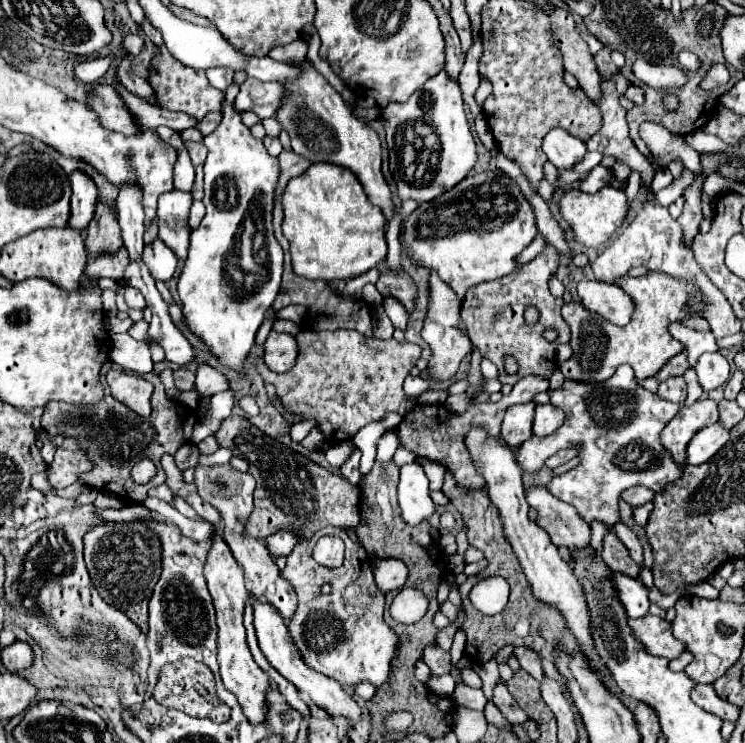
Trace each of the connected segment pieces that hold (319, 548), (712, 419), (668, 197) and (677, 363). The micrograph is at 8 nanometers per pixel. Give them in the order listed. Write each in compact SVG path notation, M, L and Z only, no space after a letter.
M331 535L321 537L313 549L313 559L325 567L341 567L343 555L345 555L343 541L339 537L331 537Z
M699 399L693 405L683 405L679 413L663 429L661 443L667 447L667 451L671 451L673 459L681 463L685 459L685 449L691 437L699 429L717 423L717 419L719 419L719 407L717 401L713 399Z
M683 175L683 179L675 179L669 187L665 187L665 189L661 189L661 191L657 191L655 195L653 195L653 201L657 201L659 205L663 205L663 207L669 207L679 195L681 195L681 191L683 191L683 187L687 185L687 183L691 183L691 175Z
M681 353L681 355L675 355L671 357L661 369L659 373L655 375L657 381L665 381L667 377L673 377L673 375L683 375L685 371L689 369L689 361L687 361L687 353Z

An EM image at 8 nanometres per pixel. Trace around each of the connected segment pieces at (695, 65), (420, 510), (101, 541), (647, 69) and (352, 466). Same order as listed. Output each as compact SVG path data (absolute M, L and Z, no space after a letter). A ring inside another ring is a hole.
M681 51L681 55L679 55L679 61L681 61L681 65L685 67L685 69L689 69L689 71L699 71L701 69L701 59L697 57L697 55L693 55L693 53L689 53L689 51Z
M409 463L401 467L397 493L403 519L411 527L429 519L437 511L433 499L429 497L429 479L419 463Z
M143 521L133 523L105 523L103 527L93 527L85 537L85 563L91 581L99 595L123 611L143 633L147 633L147 603L153 585L159 579L161 555L159 539L147 531Z
M635 61L633 63L633 73L637 79L643 83L657 87L657 89L671 89L671 87L681 87L685 83L685 73L675 69L675 67L661 67L661 65L651 65L647 61Z
M355 451L355 453L351 455L351 459L341 467L343 479L347 479L347 481L353 483L353 485L357 485L359 479L361 479L361 473L359 473L359 457L361 457L361 451Z

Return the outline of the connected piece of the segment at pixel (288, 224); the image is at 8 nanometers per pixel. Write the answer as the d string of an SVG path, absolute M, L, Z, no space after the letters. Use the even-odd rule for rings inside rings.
M313 163L283 191L283 235L291 243L291 265L305 279L351 279L377 267L387 255L383 213L367 203L359 179L345 167Z

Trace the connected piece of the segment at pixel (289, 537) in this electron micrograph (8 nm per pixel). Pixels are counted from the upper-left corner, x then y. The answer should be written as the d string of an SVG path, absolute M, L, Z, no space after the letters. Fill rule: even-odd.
M279 529L277 533L273 533L273 535L267 537L267 549L269 549L269 553L271 553L273 559L277 555L287 557L293 551L295 543L297 543L297 533L289 531L289 529Z

